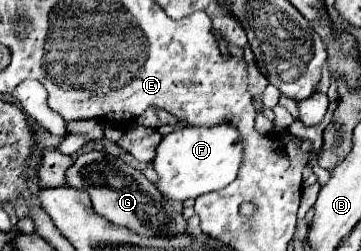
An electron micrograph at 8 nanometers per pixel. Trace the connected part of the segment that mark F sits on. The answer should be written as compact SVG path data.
M220 124L214 128L178 128L172 134L164 136L156 148L154 170L158 180L154 186L168 200L186 200L198 198L200 194L220 190L228 186L240 168L242 162L242 140L234 126Z

